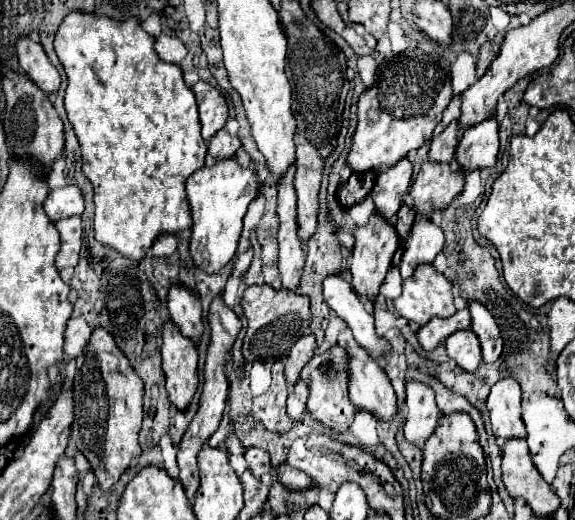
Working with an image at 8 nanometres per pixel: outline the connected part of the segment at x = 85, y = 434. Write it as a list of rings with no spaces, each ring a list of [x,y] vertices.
[[[96,328],[92,332],[90,344],[84,348],[84,354],[76,358],[72,440],[78,452],[82,452],[90,462],[98,478],[98,486],[104,492],[108,492],[142,454],[138,444],[142,398],[142,380],[138,380],[138,374],[130,368],[130,362],[114,344],[114,338],[104,328]]]

